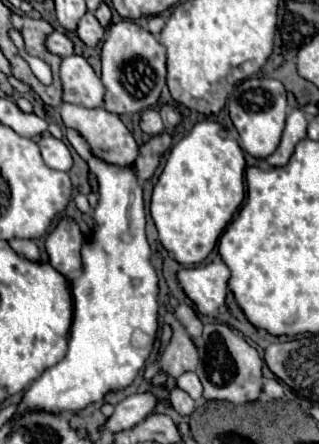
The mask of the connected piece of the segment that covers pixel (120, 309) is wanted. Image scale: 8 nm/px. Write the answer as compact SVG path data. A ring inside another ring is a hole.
M95 161L93 173L99 179L99 205L93 211L95 233L89 245L83 245L83 273L81 277L71 281L73 293L73 325L69 335L69 349L61 363L49 367L39 381L33 381L29 391L25 393L19 413L27 409L45 409L53 413L83 409L91 401L101 401L103 395L111 389L127 387L139 369L145 365L157 335L157 273L149 263L149 243L145 239L145 209L141 185L135 179L131 167L115 167L105 161Z

